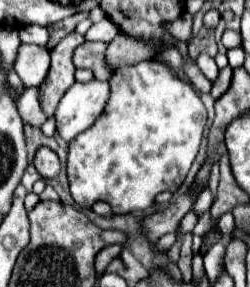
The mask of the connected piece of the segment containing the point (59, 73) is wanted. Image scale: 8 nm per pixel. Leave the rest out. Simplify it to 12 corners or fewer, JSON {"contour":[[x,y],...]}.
{"contour":[[71,32],[51,50],[51,70],[39,86],[47,116],[75,82],[73,52],[85,36]]}

